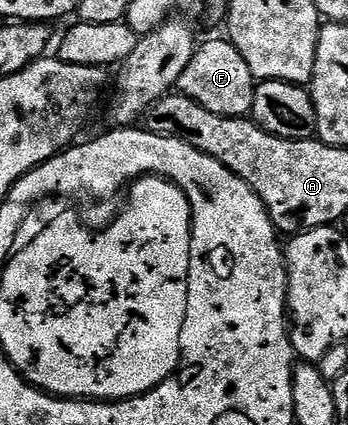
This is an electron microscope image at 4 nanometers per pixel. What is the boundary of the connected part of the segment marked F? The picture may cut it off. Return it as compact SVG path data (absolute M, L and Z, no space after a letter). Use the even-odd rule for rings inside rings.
M229 39L210 40L207 44L199 43L194 50L192 62L180 74L177 91L181 95L192 98L192 102L200 102L204 110L212 110L212 114L221 116L249 117L254 111L254 89L256 81L252 70L248 70L248 62L236 50Z

